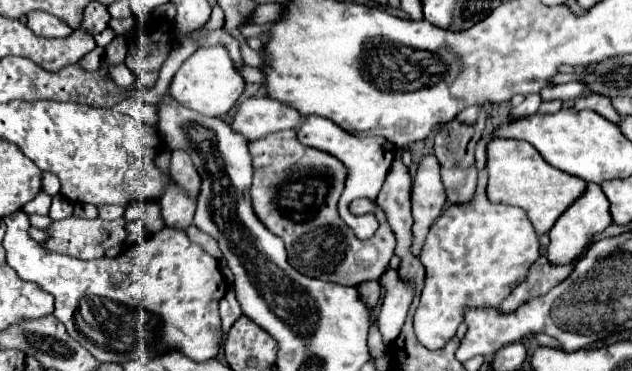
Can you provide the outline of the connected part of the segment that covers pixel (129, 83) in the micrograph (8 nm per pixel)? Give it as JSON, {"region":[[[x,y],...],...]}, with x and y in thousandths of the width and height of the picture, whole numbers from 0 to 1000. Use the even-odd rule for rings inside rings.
{"region":[[[193,170],[193,175],[184,175],[174,186],[177,197],[177,213],[184,218],[184,229],[203,240],[203,245],[212,245],[215,240],[215,208],[209,202],[209,191]]]}

